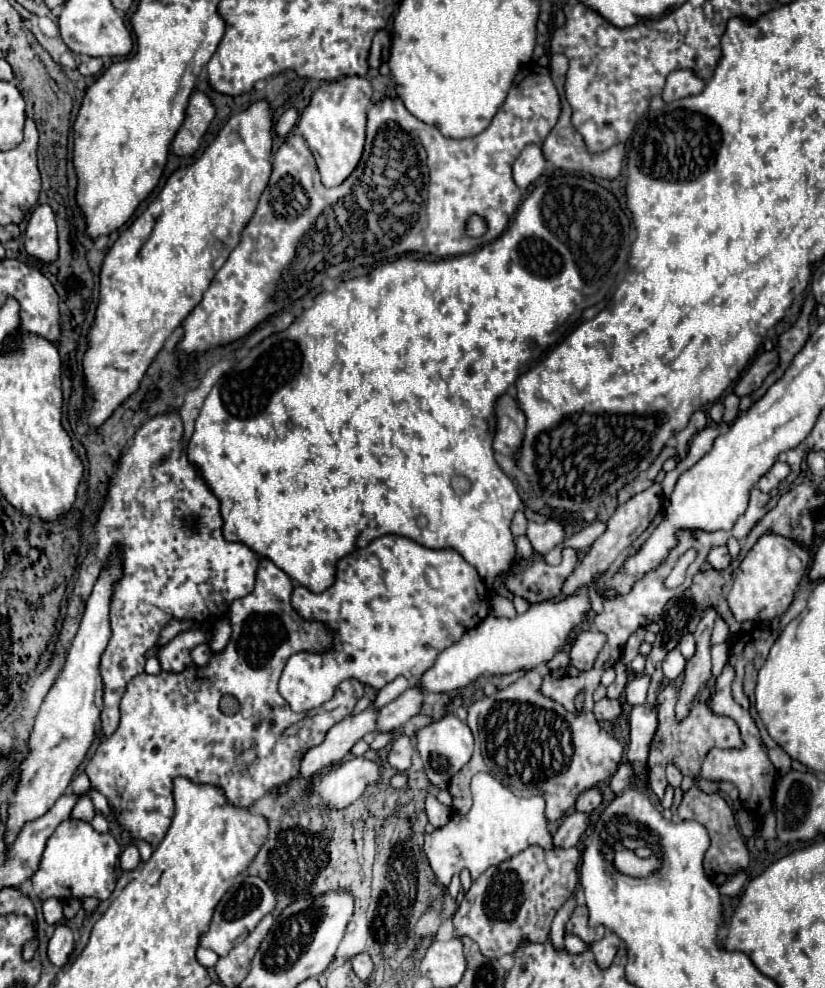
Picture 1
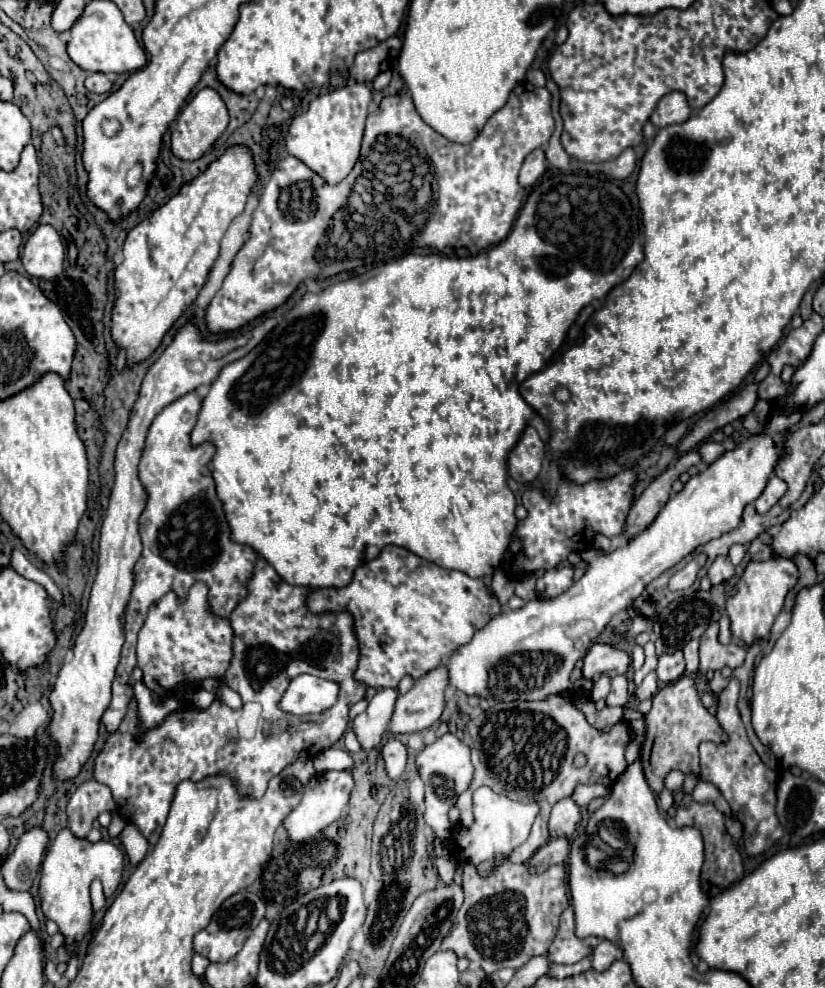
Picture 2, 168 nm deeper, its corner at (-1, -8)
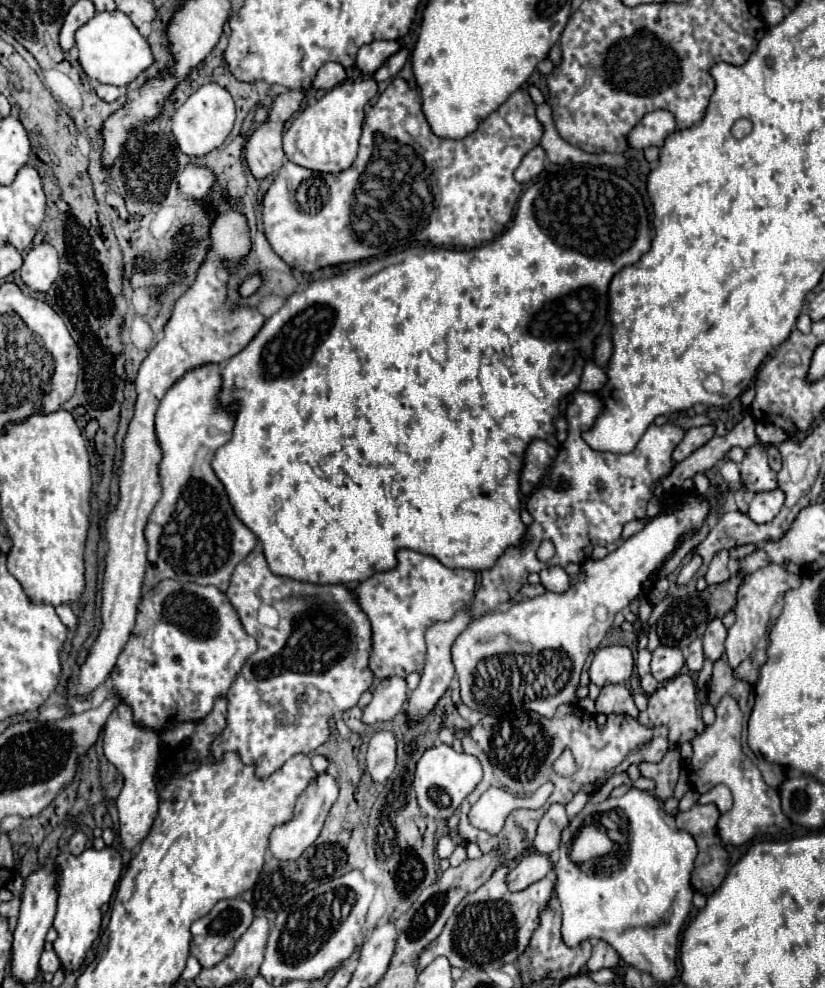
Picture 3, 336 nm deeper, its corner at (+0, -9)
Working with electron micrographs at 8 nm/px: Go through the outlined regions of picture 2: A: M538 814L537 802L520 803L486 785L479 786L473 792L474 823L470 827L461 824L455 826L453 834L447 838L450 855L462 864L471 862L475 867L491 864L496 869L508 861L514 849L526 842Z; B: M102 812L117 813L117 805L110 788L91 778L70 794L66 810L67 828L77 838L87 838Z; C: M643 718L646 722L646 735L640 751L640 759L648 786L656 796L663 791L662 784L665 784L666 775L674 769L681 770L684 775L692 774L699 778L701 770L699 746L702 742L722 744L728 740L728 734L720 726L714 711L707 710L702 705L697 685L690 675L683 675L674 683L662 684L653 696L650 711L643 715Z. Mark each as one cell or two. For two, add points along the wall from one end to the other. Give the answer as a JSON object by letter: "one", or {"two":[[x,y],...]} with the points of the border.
{"A":"one","B":"one","C":"one"}

